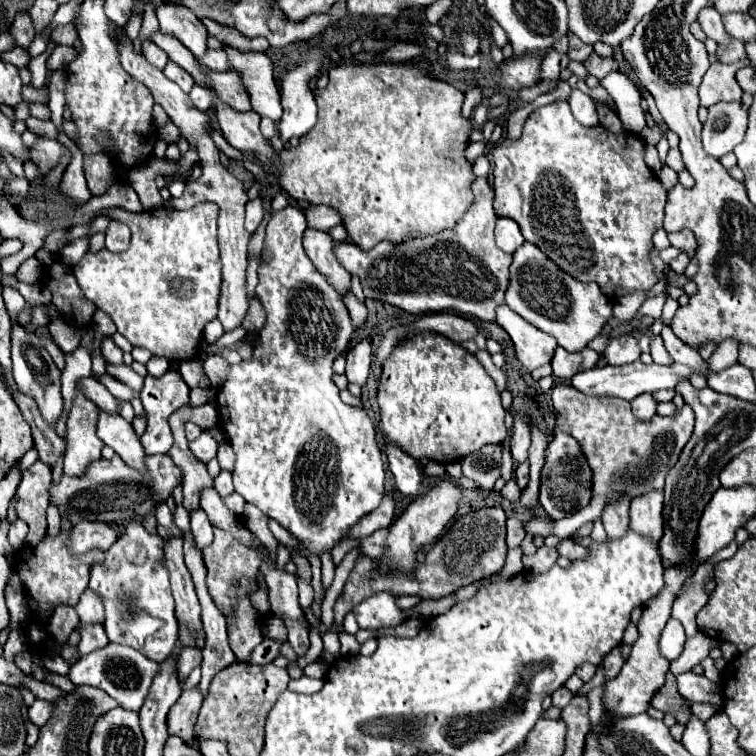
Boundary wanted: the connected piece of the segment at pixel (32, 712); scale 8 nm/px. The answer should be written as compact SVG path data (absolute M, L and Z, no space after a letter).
M35 700L29 708L29 720L37 726L43 726L49 720L51 712L53 712L53 706L49 706L47 700Z

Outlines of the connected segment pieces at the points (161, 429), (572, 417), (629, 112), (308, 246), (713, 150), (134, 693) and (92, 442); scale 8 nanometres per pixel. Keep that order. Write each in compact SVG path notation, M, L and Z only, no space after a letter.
M169 370L167 374L163 374L163 378L145 376L145 386L141 390L141 402L147 415L147 427L145 434L141 436L141 444L143 444L147 454L167 454L169 452L169 448L173 446L173 436L171 436L171 428L169 428L169 416L177 408L187 406L189 394L190 388L187 388L187 384L185 384L185 380L181 378L179 372Z
M555 386L553 388L553 406L557 412L557 422L563 424L563 428L573 434L577 438L577 442L581 442L581 448L585 448L585 458L587 462L593 466L593 496L597 494L607 494L607 502L609 498L613 498L613 494L633 494L633 498L637 494L643 494L645 490L655 490L655 488L663 488L663 480L667 476L667 472L675 466L683 446L687 444L687 440L693 434L693 426L695 426L695 418L693 418L693 410L689 404L685 404L683 408L675 410L673 416L653 416L649 422L637 422L637 418L633 418L631 410L629 410L629 402L625 402L623 398L613 398L613 396L587 396L579 390L573 390L573 386Z
M611 72L599 82L617 104L617 114L627 132L639 134L645 128L645 112L641 108L641 94L623 72Z
M305 230L303 246L305 246L305 252L311 258L311 262L317 266L317 270L321 270L321 274L325 274L329 278L329 282L333 282L333 286L337 286L337 290L341 290L341 294L345 294L351 286L351 276L341 266L341 262L337 260L337 256L333 252L335 240L331 238L331 234L321 232L321 230Z
M719 102L715 106L709 108L709 118L703 124L703 150L713 156L713 158L721 158L725 154L729 154L745 136L747 132L747 112L741 108L741 102Z
M107 644L105 648L99 648L83 658L79 658L73 668L69 670L69 678L73 684L89 684L95 688L105 690L111 698L115 698L119 702L121 708L131 710L131 712L139 712L149 688L151 688L151 680L157 676L159 672L159 664L145 658L141 652L133 650L131 646L121 646L121 644Z
M75 388L75 398L67 416L66 452L65 452L65 474L81 474L85 466L89 466L95 460L101 460L101 448L103 442L97 436L97 420L99 420L101 408L97 408L81 388Z

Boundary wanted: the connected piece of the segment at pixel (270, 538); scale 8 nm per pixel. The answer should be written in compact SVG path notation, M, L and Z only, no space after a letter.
M247 504L247 506L245 506L245 512L243 512L243 522L245 522L245 526L265 544L269 550L269 562L275 564L277 562L277 560L275 560L275 554L277 554L279 542L277 542L277 538L271 534L271 530L269 530L269 526L267 526L269 518L267 518L261 510L257 510L253 504Z

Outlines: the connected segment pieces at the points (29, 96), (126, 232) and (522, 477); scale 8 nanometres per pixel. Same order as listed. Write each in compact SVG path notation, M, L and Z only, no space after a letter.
M25 86L25 98L27 102L45 102L47 96L45 96L45 88L33 88L33 86Z
M111 220L109 228L107 228L107 240L105 240L105 248L113 250L113 252L121 252L129 248L129 240L131 240L131 228L123 222Z
M521 462L517 468L515 468L515 478L517 478L517 484L519 488L525 488L527 482L529 482L529 462Z

